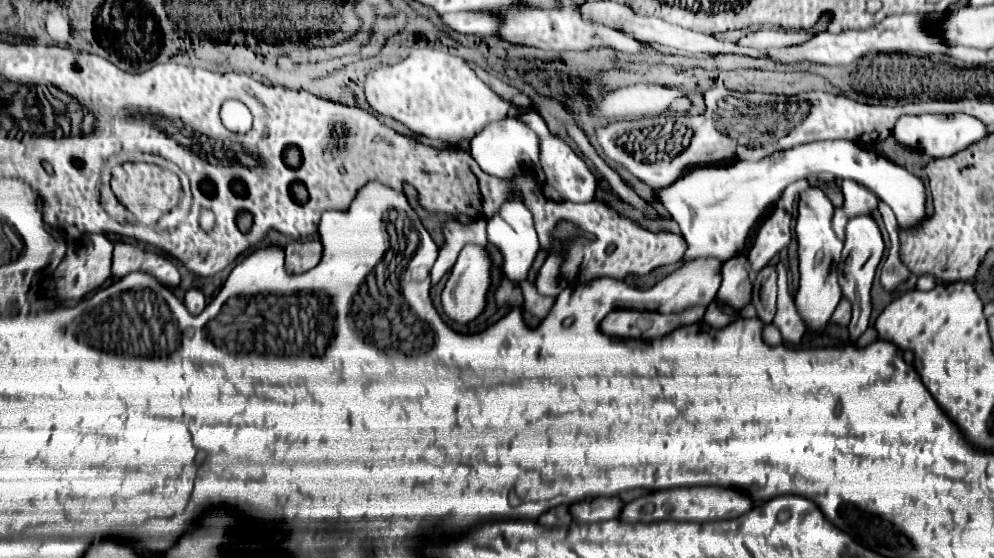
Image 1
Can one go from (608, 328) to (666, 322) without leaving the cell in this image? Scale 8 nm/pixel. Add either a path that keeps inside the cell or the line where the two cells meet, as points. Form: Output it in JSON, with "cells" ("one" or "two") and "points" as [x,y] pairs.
{"cells":"one","points":[[623,321]]}

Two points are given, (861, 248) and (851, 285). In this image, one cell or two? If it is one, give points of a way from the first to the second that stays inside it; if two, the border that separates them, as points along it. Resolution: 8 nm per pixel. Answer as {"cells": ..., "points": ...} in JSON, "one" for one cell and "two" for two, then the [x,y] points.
{"cells":"one","points":[[851,282]]}

